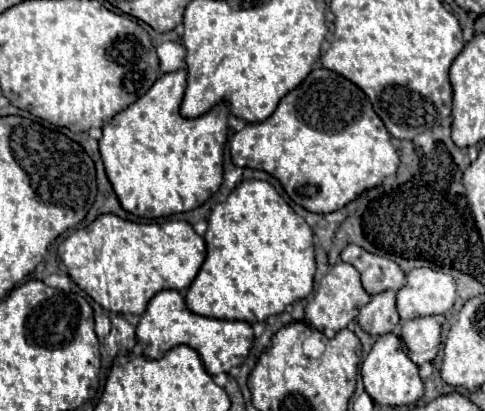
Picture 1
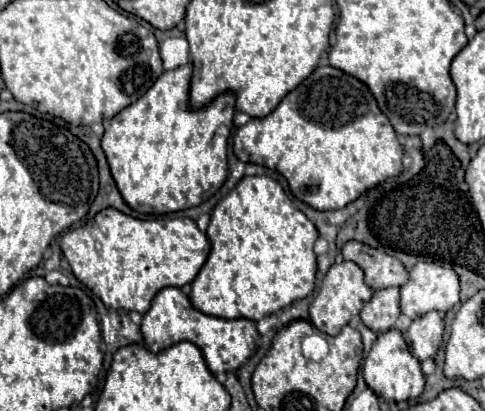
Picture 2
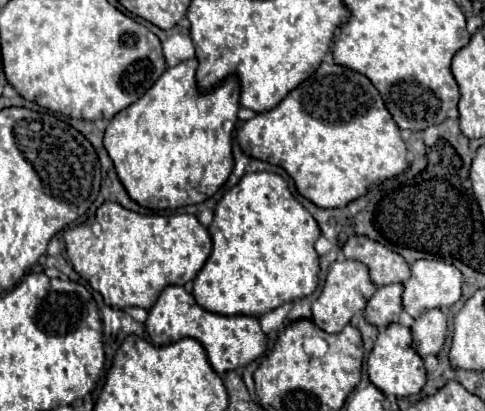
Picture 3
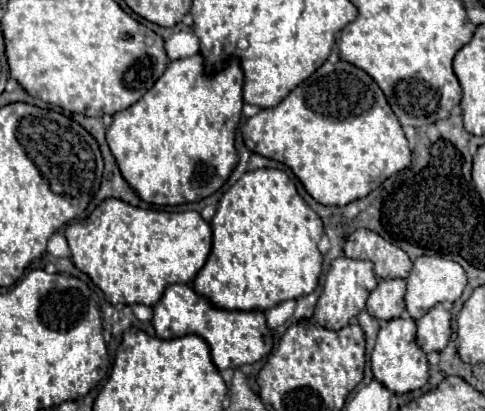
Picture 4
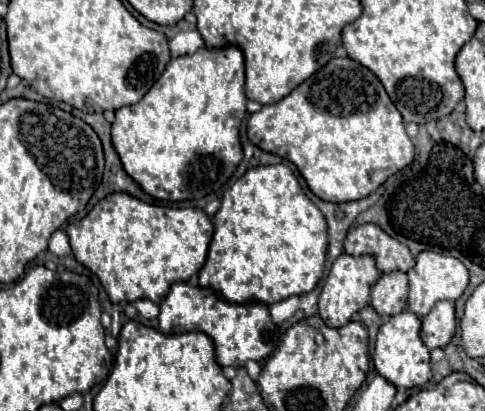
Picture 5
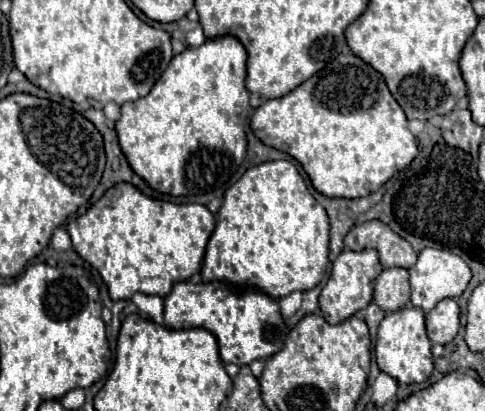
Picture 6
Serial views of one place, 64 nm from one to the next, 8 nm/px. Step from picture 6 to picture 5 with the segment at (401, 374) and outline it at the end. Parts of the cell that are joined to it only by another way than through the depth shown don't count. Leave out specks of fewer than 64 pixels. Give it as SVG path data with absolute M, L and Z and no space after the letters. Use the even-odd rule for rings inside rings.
M400 312L396 316L388 316L378 330L374 366L378 374L382 374L394 386L402 386L402 388L424 386L432 378L430 350L422 342L420 330L422 330L422 320L414 312Z

